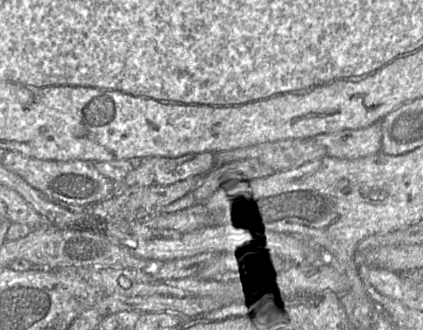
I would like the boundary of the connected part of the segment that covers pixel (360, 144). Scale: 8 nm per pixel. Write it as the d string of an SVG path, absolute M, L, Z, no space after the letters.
M380 121L362 129L346 129L334 133L320 134L312 137L318 144L322 145L330 157L354 160L370 156L381 149L382 130Z

